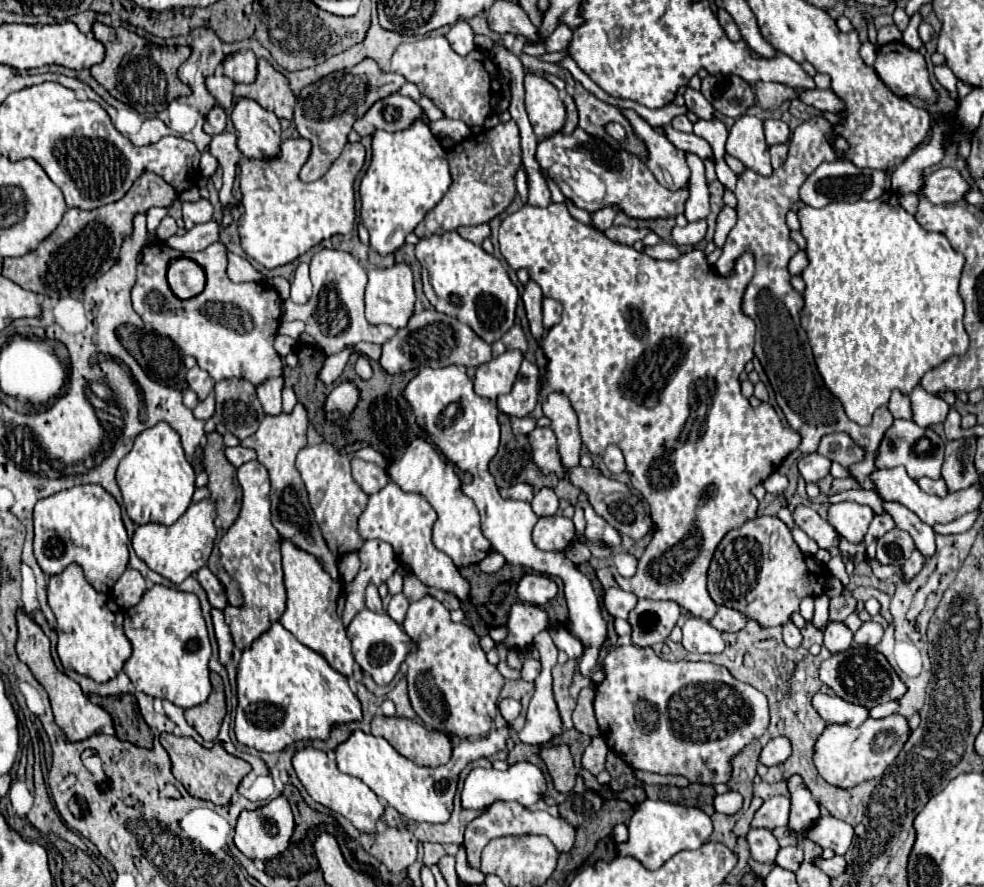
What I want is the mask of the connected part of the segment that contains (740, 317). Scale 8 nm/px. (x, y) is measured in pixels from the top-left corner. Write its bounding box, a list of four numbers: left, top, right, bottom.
[499,203,801,621]

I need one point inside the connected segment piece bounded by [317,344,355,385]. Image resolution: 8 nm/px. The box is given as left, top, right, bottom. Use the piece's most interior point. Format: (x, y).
(332, 367)

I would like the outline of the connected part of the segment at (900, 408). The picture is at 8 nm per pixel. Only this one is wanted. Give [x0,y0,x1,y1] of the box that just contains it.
[887,391,911,419]

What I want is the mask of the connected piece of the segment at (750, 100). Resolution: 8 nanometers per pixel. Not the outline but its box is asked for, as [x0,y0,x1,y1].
[701,75,755,119]

